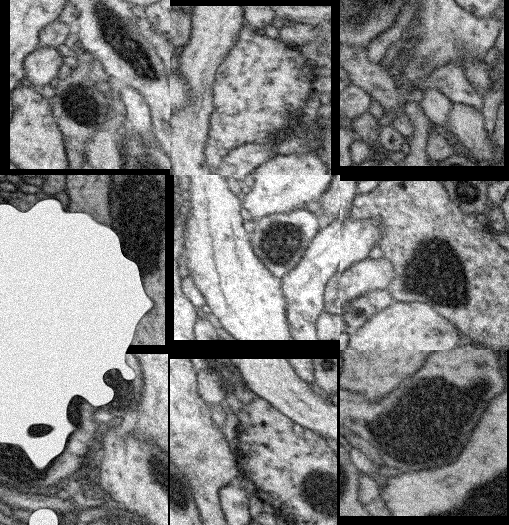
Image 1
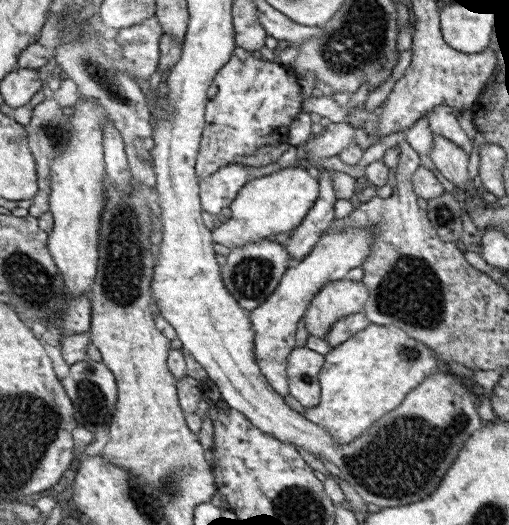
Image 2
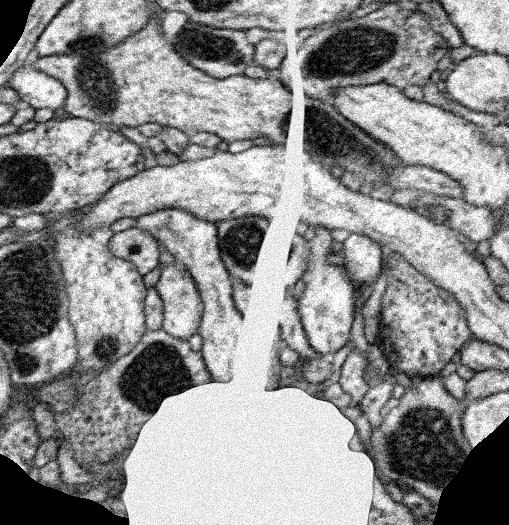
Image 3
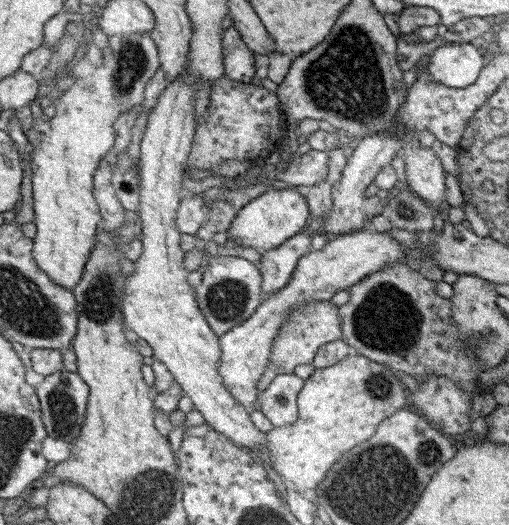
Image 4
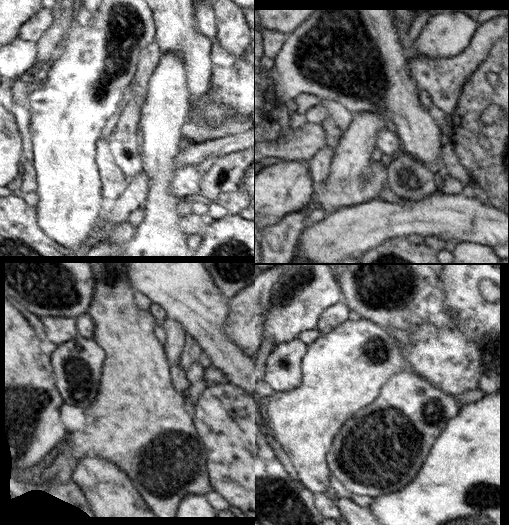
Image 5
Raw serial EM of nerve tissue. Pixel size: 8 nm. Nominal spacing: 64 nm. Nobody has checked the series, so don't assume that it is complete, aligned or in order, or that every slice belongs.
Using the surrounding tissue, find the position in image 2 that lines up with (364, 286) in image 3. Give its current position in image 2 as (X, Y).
(237, 175)

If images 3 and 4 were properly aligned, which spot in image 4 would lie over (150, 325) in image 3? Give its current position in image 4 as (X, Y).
(346, 352)

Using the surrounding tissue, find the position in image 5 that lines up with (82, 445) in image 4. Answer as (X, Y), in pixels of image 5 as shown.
(104, 412)

